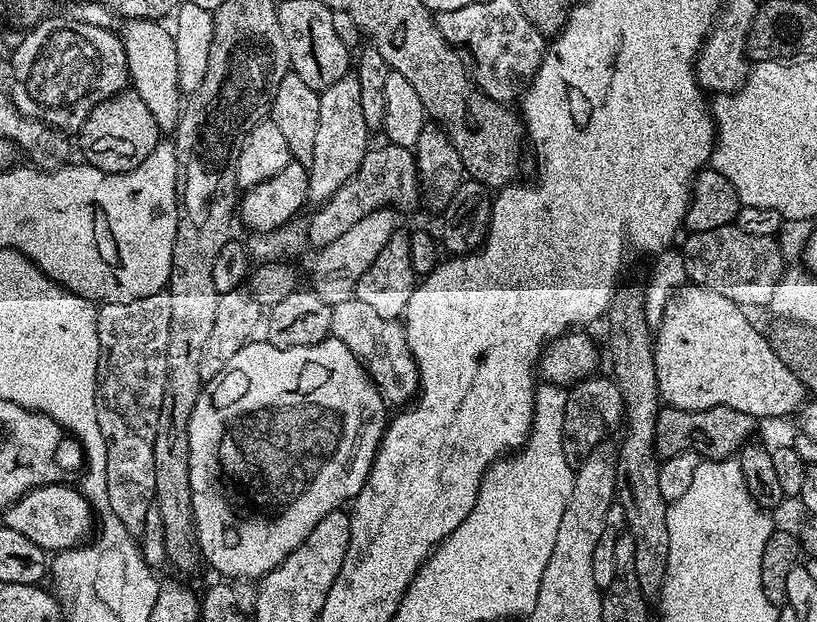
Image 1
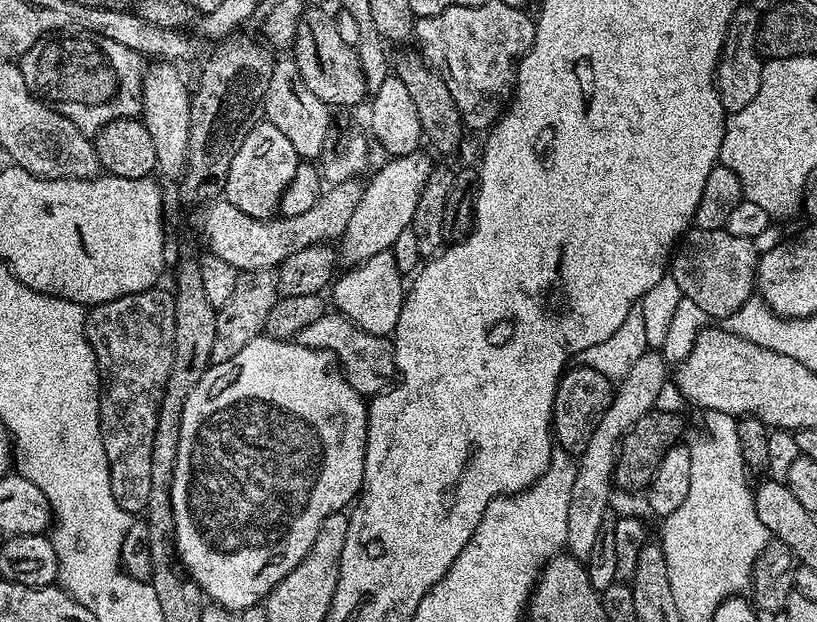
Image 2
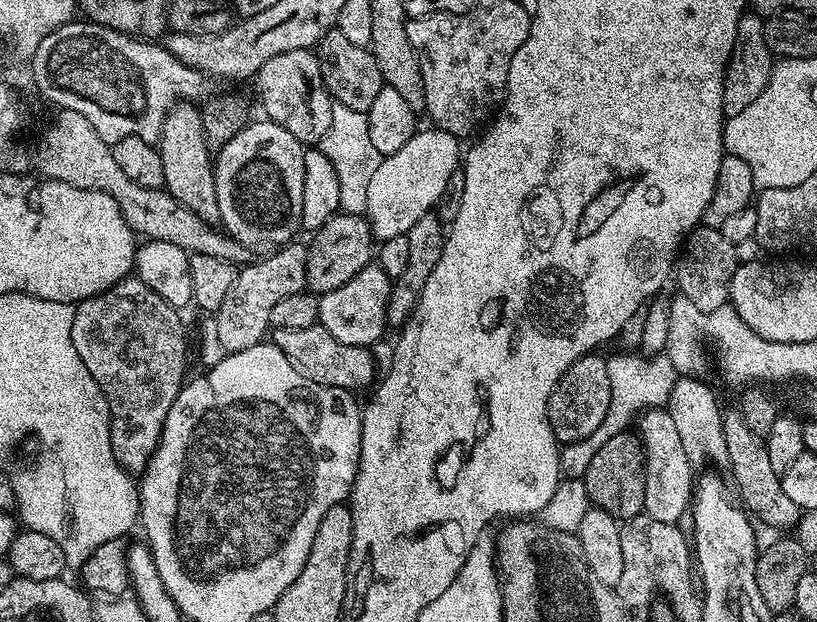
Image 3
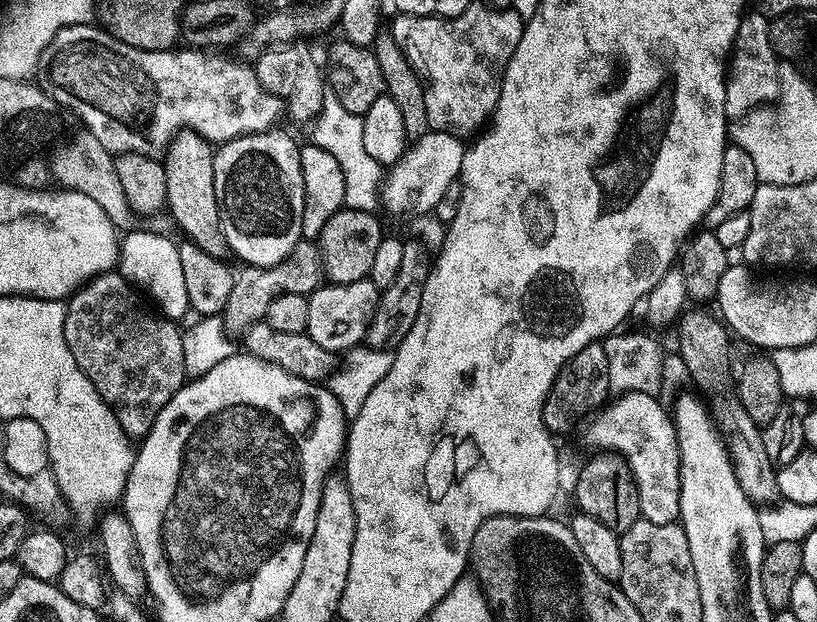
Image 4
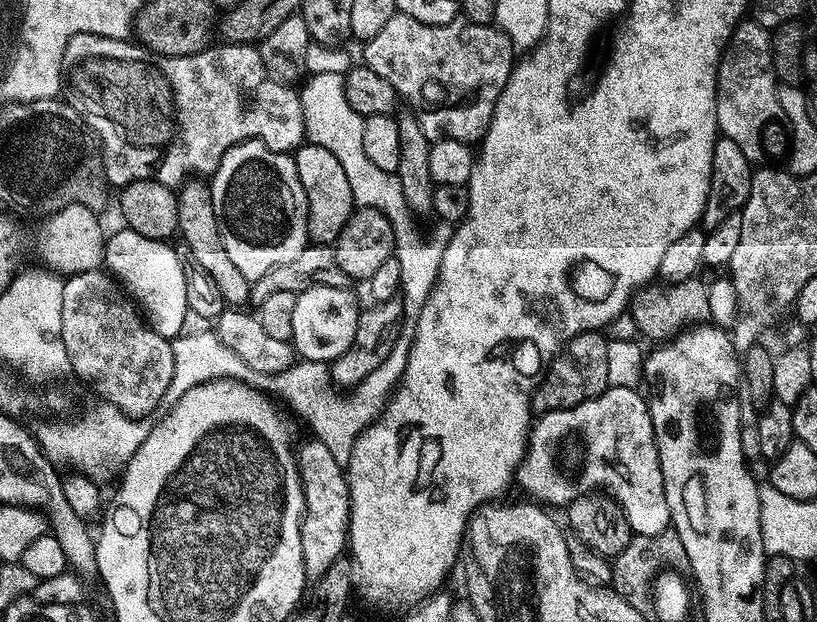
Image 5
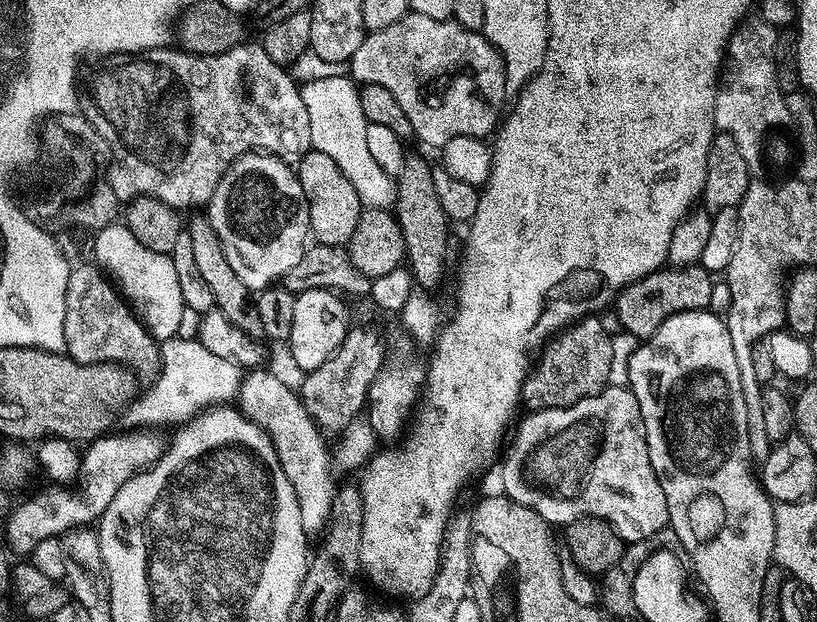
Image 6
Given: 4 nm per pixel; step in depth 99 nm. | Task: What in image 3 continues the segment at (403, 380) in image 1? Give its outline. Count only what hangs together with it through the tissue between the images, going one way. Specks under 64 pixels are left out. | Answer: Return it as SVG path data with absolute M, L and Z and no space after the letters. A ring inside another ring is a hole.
M319 322L314 326L306 326L306 330L272 328L270 340L278 350L282 350L282 354L286 354L296 372L303 374L307 380L313 380L321 388L357 390L366 387L368 383L371 385L377 379L372 356L368 353L371 351L367 347L340 344Z

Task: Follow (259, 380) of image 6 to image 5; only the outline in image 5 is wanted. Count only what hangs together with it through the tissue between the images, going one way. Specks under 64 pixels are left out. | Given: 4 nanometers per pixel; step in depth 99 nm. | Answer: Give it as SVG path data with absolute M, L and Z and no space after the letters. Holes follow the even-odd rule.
M318 439L299 445L298 467L300 485L304 490L304 518L300 522L302 538L302 562L304 575L309 581L322 579L348 548L348 515L350 514L350 490L345 466L339 465L329 453L329 448Z

